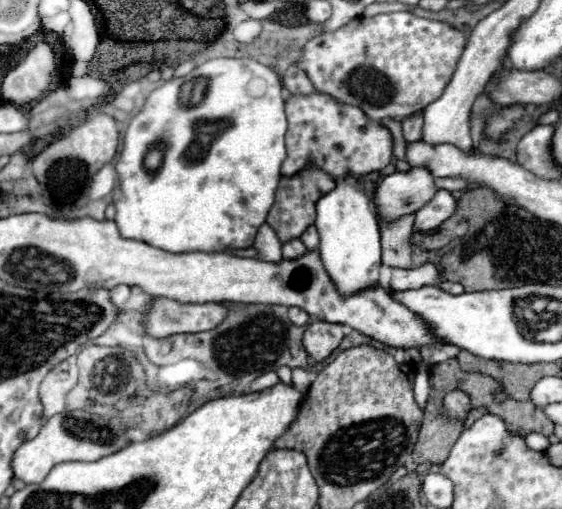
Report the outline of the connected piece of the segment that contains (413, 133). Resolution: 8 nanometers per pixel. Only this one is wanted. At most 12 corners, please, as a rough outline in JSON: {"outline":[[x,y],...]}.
{"outline":[[423,112],[403,120],[407,142],[419,140],[423,132]]}

